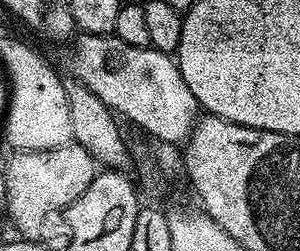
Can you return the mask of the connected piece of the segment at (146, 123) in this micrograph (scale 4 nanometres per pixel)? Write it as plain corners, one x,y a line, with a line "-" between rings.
81,33
71,46
71,77
94,92
113,115
133,122
157,143
180,144
187,139
198,121
198,103
194,92
186,88
186,80
182,80
182,72
173,55
163,54
151,46
126,44
126,40
118,40
115,33

